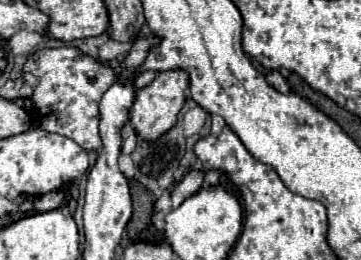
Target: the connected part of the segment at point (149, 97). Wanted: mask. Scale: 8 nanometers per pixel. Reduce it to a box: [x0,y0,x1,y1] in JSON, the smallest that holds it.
[128,69,188,141]

